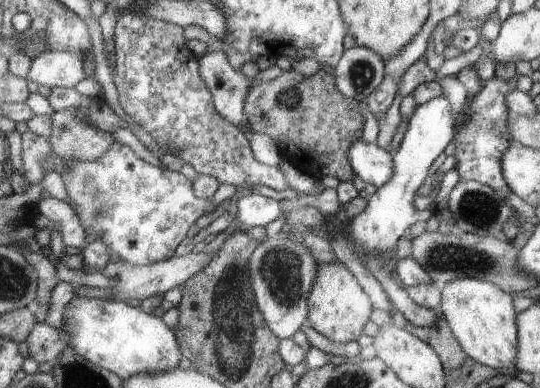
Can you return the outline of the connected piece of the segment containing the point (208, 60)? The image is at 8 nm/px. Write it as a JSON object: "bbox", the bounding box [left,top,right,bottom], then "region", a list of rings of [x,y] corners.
{"bbox":[200,43,283,135],"region":[[[217,43],[213,44],[209,53],[200,59],[200,65],[201,75],[203,75],[205,83],[207,83],[207,87],[212,91],[211,95],[213,97],[213,103],[215,103],[215,109],[223,115],[224,119],[240,127],[241,131],[245,131],[245,135],[255,135],[253,125],[251,125],[251,121],[249,121],[249,115],[245,113],[247,95],[249,95],[251,87],[253,87],[257,81],[260,83],[261,81],[273,80],[277,76],[280,76],[283,71],[276,65],[272,65],[264,70],[260,70],[253,77],[247,77],[247,75],[233,69],[233,65],[229,63],[229,57],[218,47]]]}

